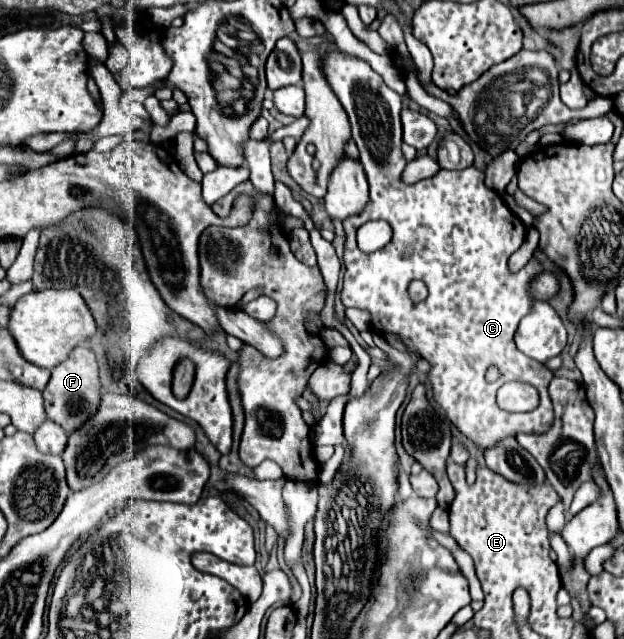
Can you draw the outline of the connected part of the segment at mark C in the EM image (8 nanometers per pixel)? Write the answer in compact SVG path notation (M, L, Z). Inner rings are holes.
M331 52L323 60L323 72L349 116L359 160L369 182L367 206L343 222L347 234L343 306L369 312L371 332L395 334L407 348L431 364L427 376L433 388L433 400L481 452L519 432L547 432L553 424L553 404L547 386L555 374L545 364L519 352L513 342L521 318L531 312L535 302L531 282L543 272L543 264L537 258L531 258L517 274L507 270L509 256L525 242L525 224L507 208L495 190L485 186L485 174L475 166L457 172L439 170L429 180L405 184L401 180L407 166L401 152L401 96L367 62L341 52ZM369 220L387 220L393 228L393 238L381 250L365 254L359 250L355 234ZM411 280L423 280L427 284L427 300L419 304L411 302L407 292ZM489 366L501 370L499 382L485 380ZM509 380L535 386L541 396L539 406L523 414L501 410L495 394Z

